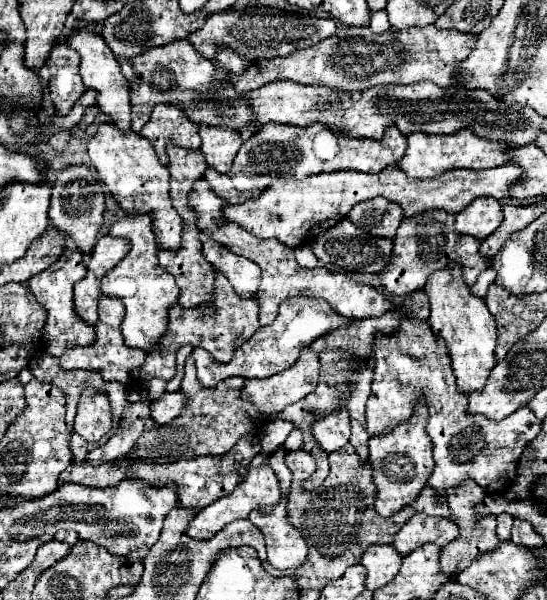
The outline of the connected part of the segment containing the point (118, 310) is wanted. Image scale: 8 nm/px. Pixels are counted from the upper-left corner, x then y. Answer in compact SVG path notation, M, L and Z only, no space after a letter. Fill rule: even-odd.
M103 297L99 301L99 321L95 325L97 331L97 341L89 347L73 347L65 351L59 361L63 369L85 369L85 371L97 371L105 381L119 381L119 383L129 383L139 375L139 369L145 361L145 353L139 349L131 349L125 345L123 335L121 335L121 321L123 321L123 303L119 299Z

